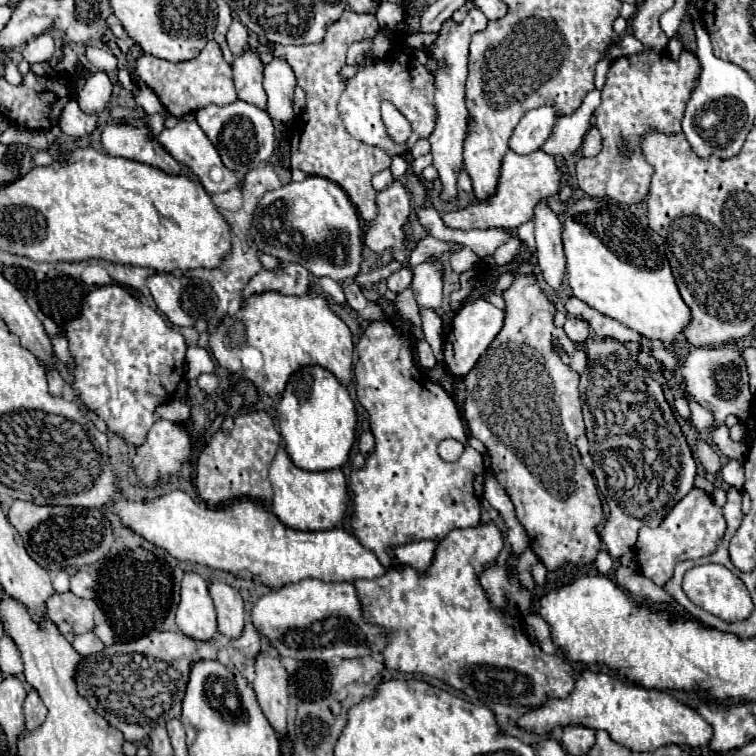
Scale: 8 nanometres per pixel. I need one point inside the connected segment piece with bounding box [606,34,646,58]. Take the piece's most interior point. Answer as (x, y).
(629, 45)

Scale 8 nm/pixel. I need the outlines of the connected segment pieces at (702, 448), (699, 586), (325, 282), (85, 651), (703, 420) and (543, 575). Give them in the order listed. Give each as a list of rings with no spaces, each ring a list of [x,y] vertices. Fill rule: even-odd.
[[[698,442],[696,452],[698,452],[698,460],[706,468],[706,472],[716,474],[720,470],[720,458],[718,458],[716,450],[708,442]]]
[[[706,564],[706,566],[696,566],[692,570],[686,572],[684,576],[684,584],[682,584],[686,596],[700,606],[702,610],[726,620],[726,622],[738,622],[738,620],[746,620],[752,610],[752,598],[748,594],[748,590],[742,580],[732,574],[728,568],[720,566],[720,564]]]
[[[320,278],[318,280],[322,292],[332,298],[336,304],[344,304],[346,302],[346,296],[344,296],[344,284],[342,282],[336,282],[332,278]]]
[[[92,630],[84,632],[84,634],[76,634],[72,646],[80,656],[90,656],[90,654],[96,654],[96,652],[100,652],[104,648],[102,640]]]
[[[682,394],[682,398],[688,402],[688,406],[690,406],[690,422],[698,428],[698,430],[706,430],[706,428],[710,428],[714,422],[712,422],[712,414],[708,414],[708,410],[704,410],[694,398],[686,398],[686,394]]]
[[[540,561],[536,563],[532,567],[531,573],[537,586],[543,589],[545,587],[545,583],[547,580],[547,573],[548,573],[544,564],[542,564],[542,562]]]

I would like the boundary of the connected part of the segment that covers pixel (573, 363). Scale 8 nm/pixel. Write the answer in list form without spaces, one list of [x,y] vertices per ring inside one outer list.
[[[576,350],[576,354],[572,358],[568,358],[566,353],[561,353],[561,359],[564,363],[568,364],[571,368],[574,368],[576,372],[582,372],[588,364],[588,356],[584,350]]]

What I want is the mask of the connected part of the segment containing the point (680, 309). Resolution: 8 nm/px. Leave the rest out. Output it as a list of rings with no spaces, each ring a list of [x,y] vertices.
[[[582,198],[564,212],[562,242],[568,260],[566,282],[572,288],[572,296],[576,296],[578,300],[586,302],[590,308],[598,310],[600,314],[618,320],[620,324],[632,328],[634,332],[650,340],[660,340],[666,346],[678,342],[680,334],[690,324],[692,316],[690,316],[690,308],[686,306],[686,302],[678,292],[674,274],[664,254],[664,240],[650,226],[646,226],[630,210],[620,208],[620,204]]]

